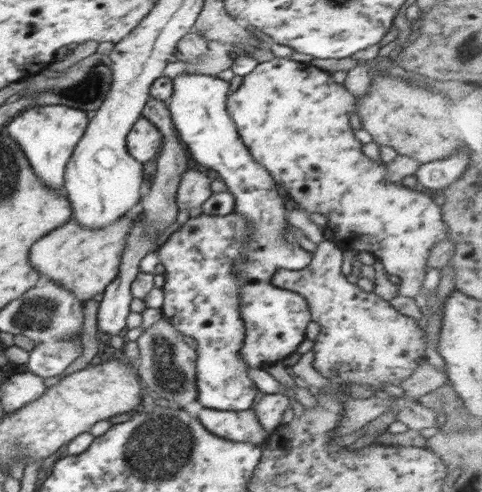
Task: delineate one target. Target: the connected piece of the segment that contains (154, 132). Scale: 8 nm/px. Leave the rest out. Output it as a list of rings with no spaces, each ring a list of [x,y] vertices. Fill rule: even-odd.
[[[140,117],[126,138],[128,152],[141,163],[158,154],[163,137],[158,127],[147,118]]]

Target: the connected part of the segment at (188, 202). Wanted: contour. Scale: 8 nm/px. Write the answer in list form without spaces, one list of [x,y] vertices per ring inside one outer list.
[[[188,169],[182,175],[177,190],[176,200],[179,210],[198,208],[213,195],[210,183],[213,181],[204,170]]]

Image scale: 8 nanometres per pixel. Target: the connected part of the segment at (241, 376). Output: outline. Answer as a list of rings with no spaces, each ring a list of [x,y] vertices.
[[[234,212],[224,216],[201,214],[189,217],[188,222],[178,230],[171,230],[166,236],[168,241],[156,251],[156,260],[164,266],[165,283],[162,314],[170,319],[173,327],[182,335],[192,337],[197,342],[196,348],[196,384],[197,401],[204,408],[240,412],[253,406],[258,394],[257,386],[248,377],[250,368],[244,363],[242,346],[246,326],[241,313],[239,276],[235,272],[235,260],[243,252],[243,246],[249,239],[249,222],[242,214]]]

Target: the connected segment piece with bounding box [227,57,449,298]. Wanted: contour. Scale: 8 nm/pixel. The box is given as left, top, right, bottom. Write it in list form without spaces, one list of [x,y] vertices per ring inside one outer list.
[[[274,57],[274,59],[270,61],[258,63],[256,68],[243,78],[238,89],[227,97],[227,111],[236,125],[237,134],[240,136],[241,141],[248,147],[252,158],[270,173],[274,182],[280,184],[282,188],[286,188],[286,192],[288,192],[290,198],[309,215],[314,214],[314,212],[324,213],[327,222],[324,226],[323,234],[327,240],[339,246],[342,251],[349,249],[360,252],[363,250],[371,252],[382,264],[384,271],[401,277],[398,295],[414,298],[414,296],[420,293],[425,275],[428,271],[427,256],[431,248],[441,240],[444,240],[449,233],[447,224],[443,221],[443,216],[441,215],[440,201],[438,201],[434,195],[412,190],[412,188],[404,187],[399,183],[385,181],[387,164],[372,160],[362,153],[363,144],[356,140],[355,130],[350,127],[350,116],[356,113],[356,98],[344,84],[336,83],[332,79],[331,74],[327,74],[324,70],[318,70],[318,68],[314,68],[314,66],[310,66],[310,64],[294,62],[290,57]]]

